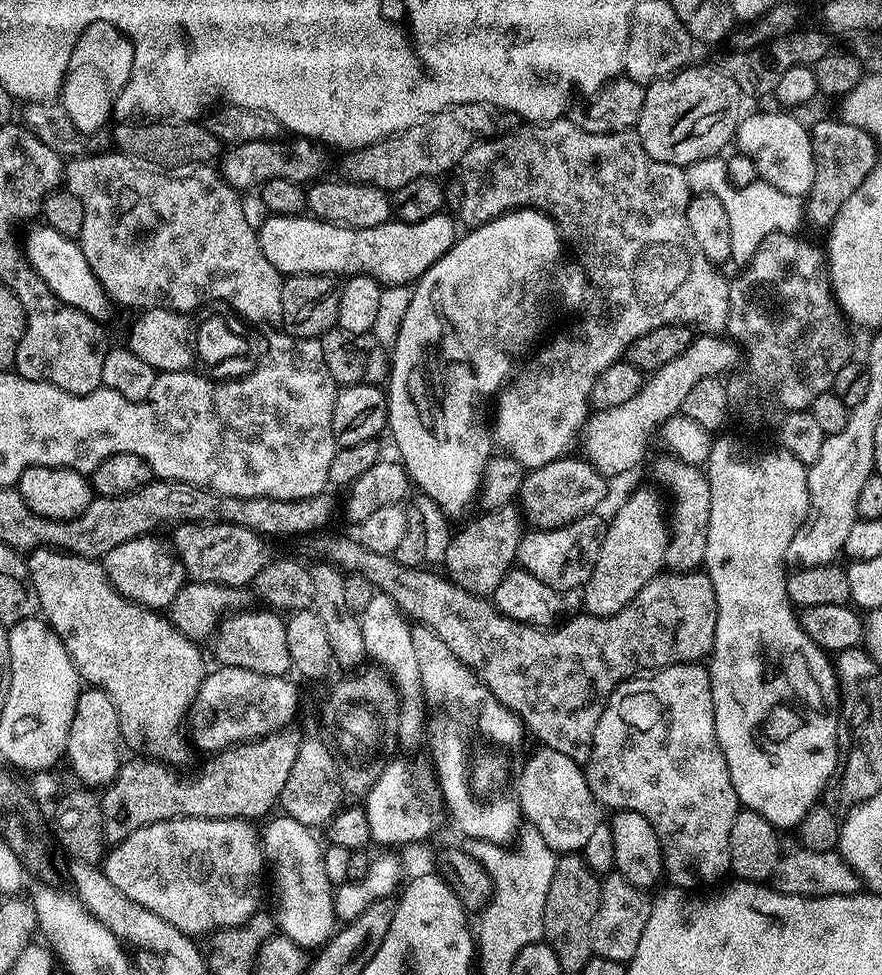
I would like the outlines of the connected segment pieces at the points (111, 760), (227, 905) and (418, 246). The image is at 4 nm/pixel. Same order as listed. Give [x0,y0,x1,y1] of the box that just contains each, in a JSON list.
[[66,687,122,790],[102,816,266,938],[258,214,457,286]]

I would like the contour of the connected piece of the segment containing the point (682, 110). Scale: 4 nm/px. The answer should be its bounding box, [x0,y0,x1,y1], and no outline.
[634,66,742,166]

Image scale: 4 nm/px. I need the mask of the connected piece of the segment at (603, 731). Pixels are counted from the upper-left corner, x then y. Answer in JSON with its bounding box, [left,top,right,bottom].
[586,663,742,890]

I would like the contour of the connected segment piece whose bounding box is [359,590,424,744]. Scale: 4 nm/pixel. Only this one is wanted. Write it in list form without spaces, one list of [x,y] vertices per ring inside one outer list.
[[[379,590],[359,613],[359,618],[365,653],[371,659],[373,656],[377,665],[386,668],[396,683],[396,693],[400,696],[400,740],[412,744],[424,732],[424,712],[420,709],[422,673],[418,670],[418,657],[414,651],[413,625],[395,601]]]

